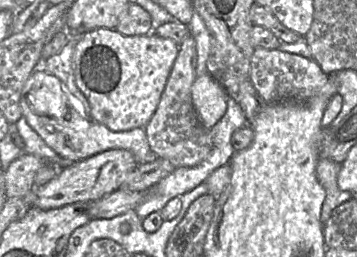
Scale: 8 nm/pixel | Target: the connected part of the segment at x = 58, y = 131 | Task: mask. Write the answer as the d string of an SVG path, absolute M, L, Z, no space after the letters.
M42 66L37 68L26 81L21 93L20 108L28 124L63 158L77 162L107 150L126 149L134 155L139 165L157 159L149 146L144 128L112 131L92 118L87 118L68 88Z

